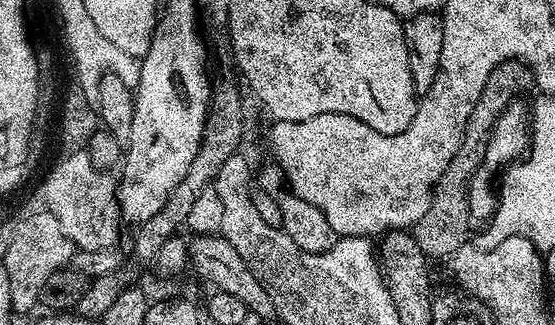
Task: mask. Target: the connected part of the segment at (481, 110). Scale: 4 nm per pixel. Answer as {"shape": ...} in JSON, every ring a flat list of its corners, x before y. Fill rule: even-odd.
{"shape":[[514,58,502,61,493,68,492,72,489,72,485,88,482,89,473,112,467,117,461,144,453,160,449,162,449,167,442,173,441,179,435,185,429,211,425,212,418,224,411,228,417,246,428,259,450,259,468,241,467,234,473,222,469,212,468,186,476,170,484,162,485,151,487,151,496,120,510,109,511,99,523,88,524,83,520,79,521,69,528,69,528,66]]}

